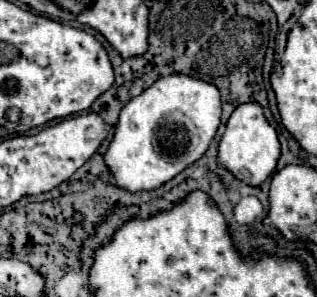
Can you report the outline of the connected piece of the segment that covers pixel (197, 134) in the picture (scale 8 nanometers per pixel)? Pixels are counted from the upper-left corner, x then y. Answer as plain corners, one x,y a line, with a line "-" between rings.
170,74
156,80
120,112
114,140
104,156
116,186
140,192
172,180
208,150
220,126
220,114
222,100
214,84
188,74

